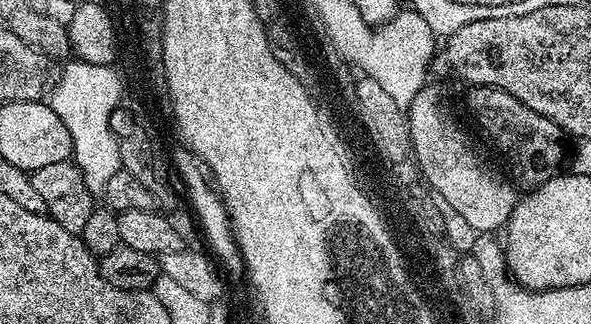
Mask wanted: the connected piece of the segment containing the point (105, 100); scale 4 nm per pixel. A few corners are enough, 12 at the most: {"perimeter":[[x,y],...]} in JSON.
{"perimeter":[[70,60],[48,105],[91,194],[122,169],[114,66]]}

